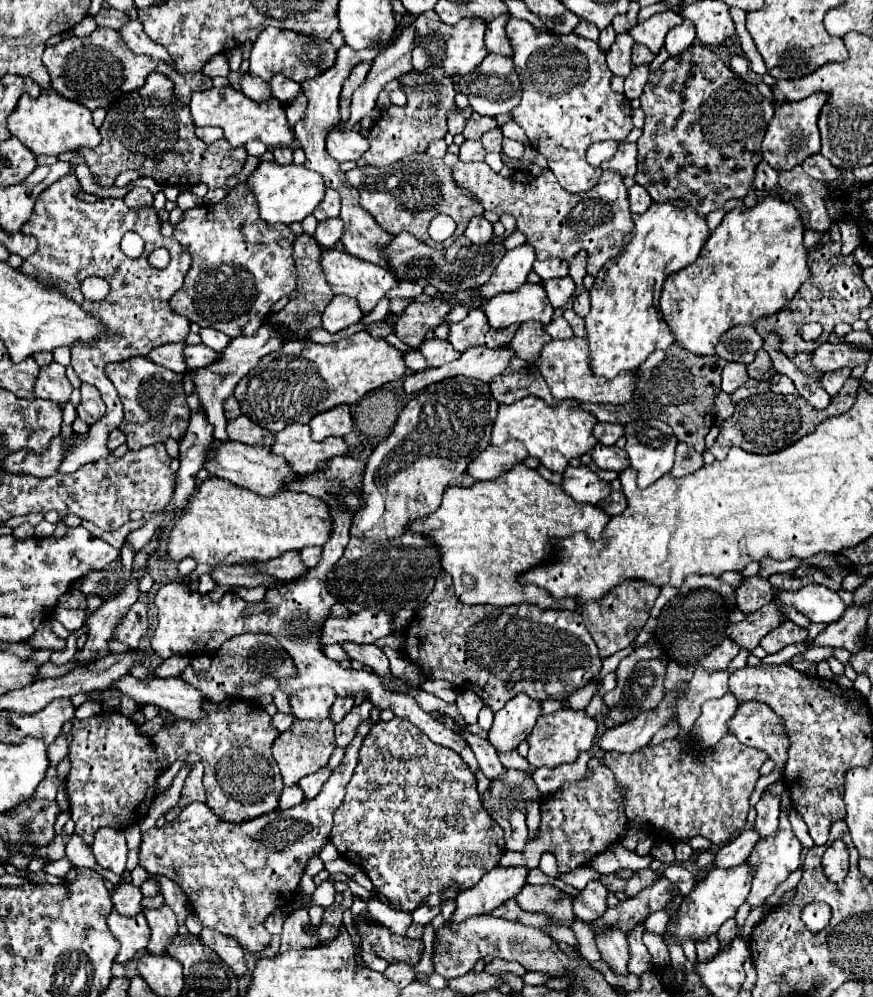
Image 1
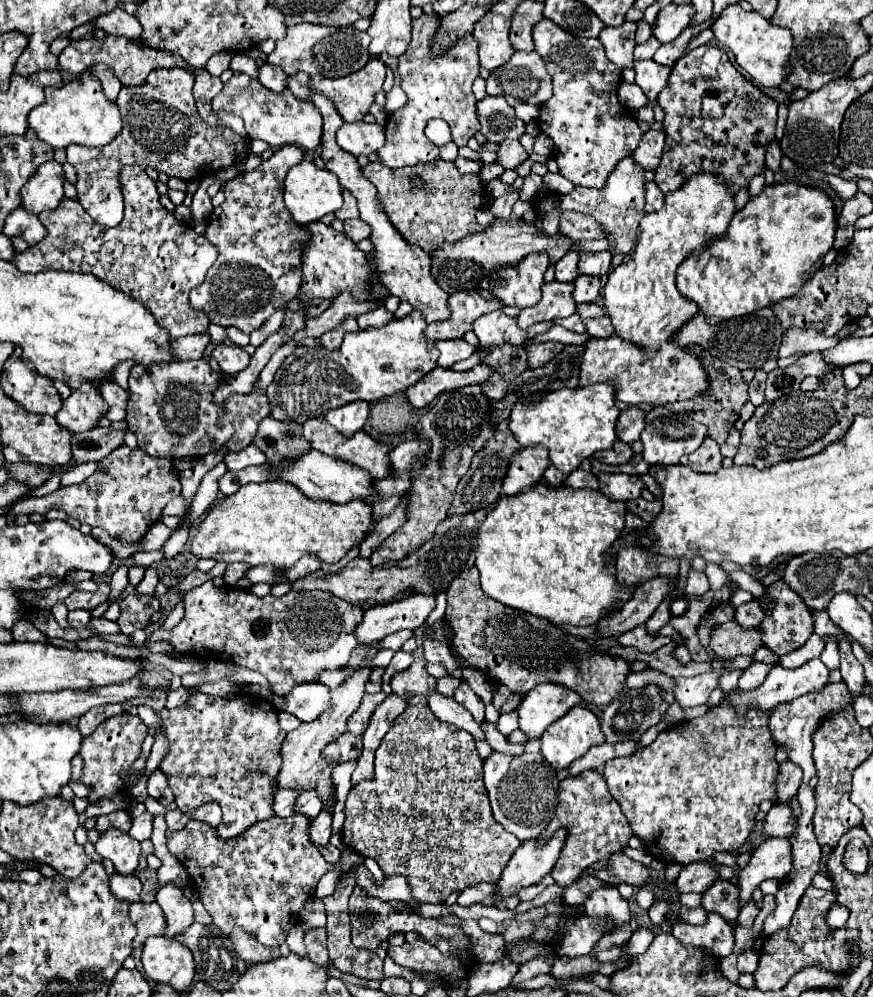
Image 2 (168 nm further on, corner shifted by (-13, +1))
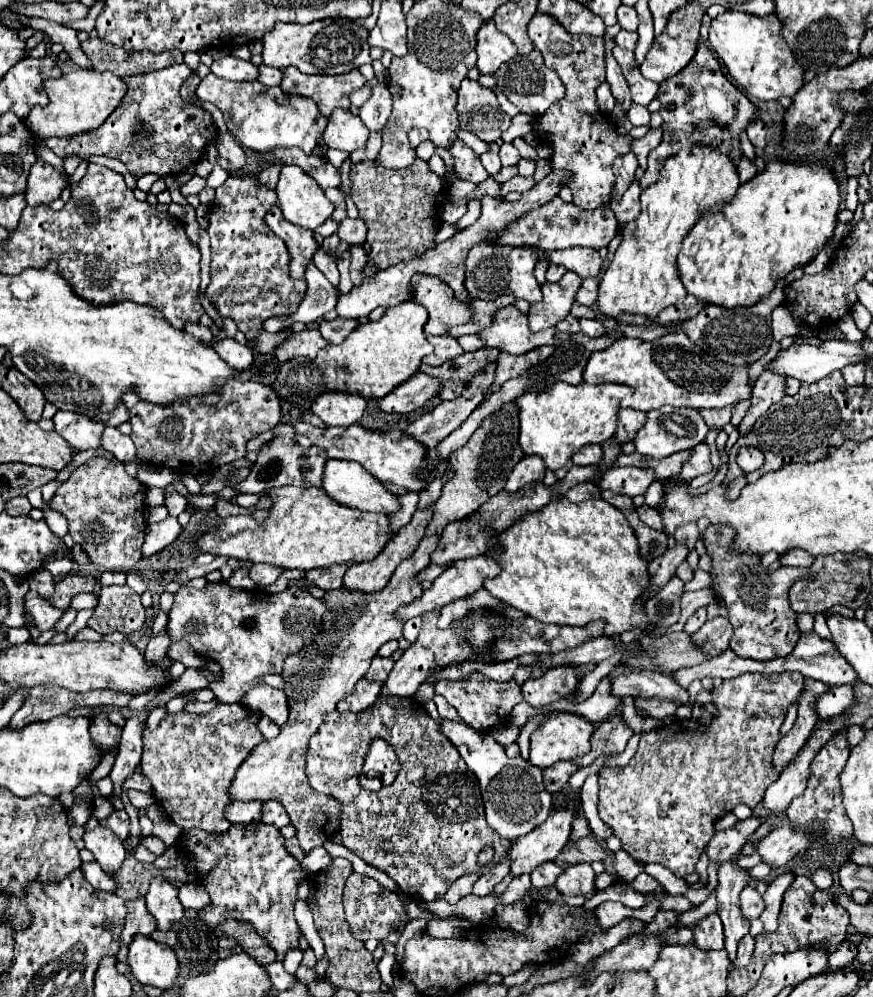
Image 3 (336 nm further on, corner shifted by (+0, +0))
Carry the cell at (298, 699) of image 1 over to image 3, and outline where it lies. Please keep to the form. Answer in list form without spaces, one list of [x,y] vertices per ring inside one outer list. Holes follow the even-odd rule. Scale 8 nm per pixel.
[[[257,685],[245,695],[245,703],[253,713],[269,717],[275,725],[283,725],[287,721],[287,697],[281,689],[273,689],[269,685]]]

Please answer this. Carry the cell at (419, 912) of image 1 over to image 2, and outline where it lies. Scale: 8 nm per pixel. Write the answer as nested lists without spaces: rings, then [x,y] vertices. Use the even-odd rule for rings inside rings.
[[[478,884],[478,886],[474,886],[474,888],[464,890],[464,892],[458,896],[456,904],[460,904],[460,906],[472,906],[472,904],[482,902],[482,900],[484,900],[486,896],[490,896],[492,892],[494,892],[494,884]]]

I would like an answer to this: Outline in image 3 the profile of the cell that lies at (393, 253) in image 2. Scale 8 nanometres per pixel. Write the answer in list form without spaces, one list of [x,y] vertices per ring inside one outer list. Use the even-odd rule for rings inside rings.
[[[415,275],[413,289],[413,299],[429,311],[429,323],[425,325],[427,335],[447,335],[449,327],[463,325],[473,317],[471,307],[457,301],[453,291],[437,277]]]

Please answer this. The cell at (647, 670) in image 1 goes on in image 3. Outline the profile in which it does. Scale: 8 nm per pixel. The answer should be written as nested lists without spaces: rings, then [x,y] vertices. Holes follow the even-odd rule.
[[[613,715],[613,717],[605,719],[603,723],[599,723],[595,727],[595,733],[591,737],[591,751],[583,757],[577,757],[575,765],[587,767],[601,755],[623,753],[631,735],[633,735],[633,731],[623,723],[621,715]]]

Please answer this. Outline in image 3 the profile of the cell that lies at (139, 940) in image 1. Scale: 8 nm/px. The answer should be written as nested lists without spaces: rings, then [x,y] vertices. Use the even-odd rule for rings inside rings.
[[[143,897],[135,901],[127,901],[125,905],[127,905],[127,919],[125,919],[125,929],[121,933],[121,941],[129,945],[137,933],[151,935],[157,929],[157,925],[155,925],[155,917],[151,917],[149,909],[145,907]]]

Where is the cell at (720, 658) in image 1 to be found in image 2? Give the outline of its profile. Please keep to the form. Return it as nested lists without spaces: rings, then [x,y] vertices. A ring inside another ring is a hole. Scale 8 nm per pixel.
[[[714,656],[714,660],[710,662],[712,666],[710,672],[704,672],[692,678],[676,678],[676,690],[674,690],[676,702],[682,708],[706,704],[710,692],[718,688],[718,680],[722,678],[722,674],[728,672],[726,662],[728,660],[720,660],[720,656]]]

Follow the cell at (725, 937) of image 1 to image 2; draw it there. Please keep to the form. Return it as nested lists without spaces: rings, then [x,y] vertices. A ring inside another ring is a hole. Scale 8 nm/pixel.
[[[752,900],[748,906],[744,906],[744,908],[740,910],[740,914],[738,914],[738,926],[752,928],[754,918],[756,918],[756,914],[758,914],[758,912],[760,912],[760,910],[756,908],[756,904],[754,904],[754,900]]]

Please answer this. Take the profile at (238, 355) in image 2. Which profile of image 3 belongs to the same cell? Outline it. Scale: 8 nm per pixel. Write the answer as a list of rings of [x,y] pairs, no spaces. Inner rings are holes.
[[[223,339],[213,347],[233,369],[249,369],[255,363],[253,351],[247,345],[239,345],[235,339]]]

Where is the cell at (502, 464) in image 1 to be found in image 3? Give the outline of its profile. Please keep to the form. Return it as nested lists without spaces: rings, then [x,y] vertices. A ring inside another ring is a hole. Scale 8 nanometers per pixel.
[[[529,455],[529,457],[523,457],[511,471],[509,479],[507,479],[507,485],[505,489],[515,493],[519,489],[523,489],[525,485],[535,485],[539,481],[543,481],[545,477],[545,465],[539,457],[535,455]]]

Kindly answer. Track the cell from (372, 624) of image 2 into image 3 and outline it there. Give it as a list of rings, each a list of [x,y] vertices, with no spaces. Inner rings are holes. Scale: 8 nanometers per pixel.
[[[485,555],[471,557],[471,559],[467,559],[467,561],[457,561],[457,563],[453,563],[449,569],[445,569],[445,573],[443,573],[441,577],[437,577],[437,579],[433,581],[433,587],[427,589],[427,591],[421,595],[421,599],[413,601],[411,605],[401,607],[401,609],[395,613],[395,617],[397,617],[399,621],[407,621],[407,619],[411,619],[411,617],[421,615],[423,611],[431,611],[431,609],[443,607],[443,605],[447,605],[447,603],[453,603],[453,601],[457,601],[457,599],[461,599],[461,597],[467,597],[467,595],[475,593],[477,589],[481,589],[485,577],[497,577],[499,573],[501,573],[499,563],[493,561],[491,557],[485,557]]]

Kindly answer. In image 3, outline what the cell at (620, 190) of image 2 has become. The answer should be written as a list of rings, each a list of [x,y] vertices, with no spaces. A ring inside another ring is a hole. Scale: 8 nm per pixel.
[[[631,151],[613,163],[613,171],[617,177],[617,189],[615,189],[613,199],[621,197],[627,185],[631,185],[631,181],[635,179],[635,169],[637,169],[637,157]]]

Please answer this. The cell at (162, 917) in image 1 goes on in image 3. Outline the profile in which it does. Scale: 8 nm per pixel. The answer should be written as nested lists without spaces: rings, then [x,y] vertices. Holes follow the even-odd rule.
[[[155,877],[155,881],[151,881],[145,899],[147,909],[157,919],[157,929],[161,931],[167,931],[175,921],[183,917],[183,905],[177,897],[177,887],[173,887],[163,877]]]

